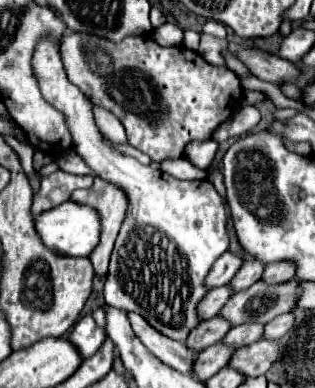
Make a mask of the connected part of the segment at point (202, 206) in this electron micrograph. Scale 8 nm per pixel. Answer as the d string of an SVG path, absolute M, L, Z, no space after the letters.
M40 38L36 44L32 68L40 92L48 104L64 114L74 138L74 150L92 168L94 176L116 182L128 198L126 218L116 238L110 272L104 282L104 300L108 306L140 314L168 338L186 342L188 332L200 324L196 304L208 292L204 278L212 264L228 250L228 210L208 180L178 180L162 170L140 164L136 158L108 144L94 122L92 102L66 78L58 46L60 40L54 38Z

